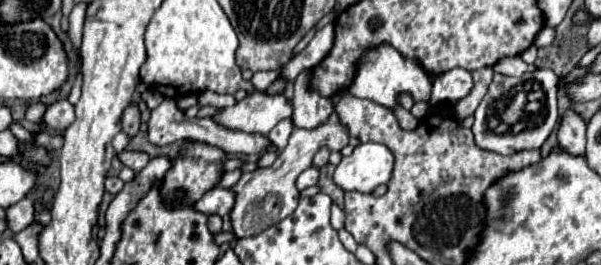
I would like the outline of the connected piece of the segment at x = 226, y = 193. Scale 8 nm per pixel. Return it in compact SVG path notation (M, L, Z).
M213 188L201 200L195 202L195 210L203 214L217 214L223 220L223 230L231 230L231 204L235 204L235 192L231 188Z

